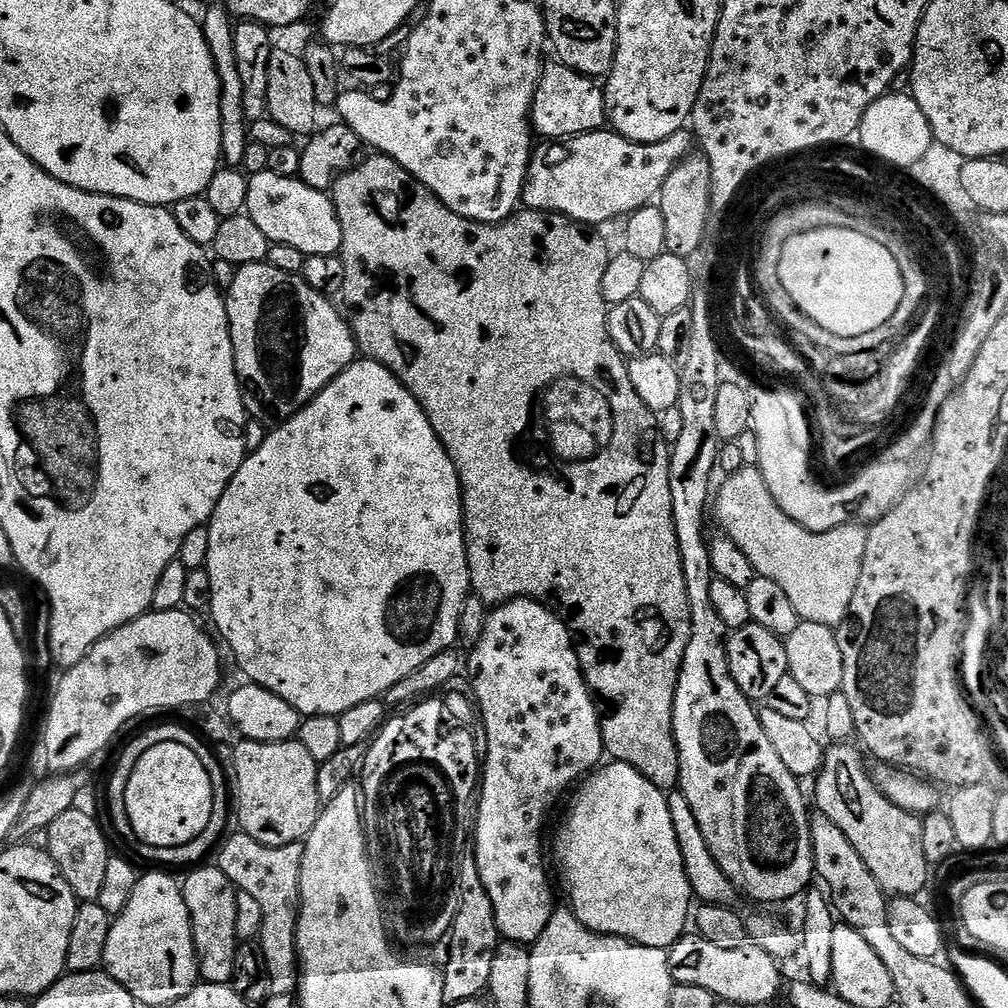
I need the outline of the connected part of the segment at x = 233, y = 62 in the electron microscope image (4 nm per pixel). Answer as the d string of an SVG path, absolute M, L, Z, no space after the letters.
M216 2L202 16L202 27L206 46L210 46L210 54L214 58L216 73L220 79L220 113L222 114L222 150L223 163L228 166L240 166L243 155L250 141L250 121L246 118L246 106L242 106L242 77L238 74L238 58L234 52L234 17L223 3Z

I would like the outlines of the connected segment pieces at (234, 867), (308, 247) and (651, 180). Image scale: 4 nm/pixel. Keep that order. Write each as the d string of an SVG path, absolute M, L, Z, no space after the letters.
M236 830L220 848L215 863L230 878L230 882L239 891L251 894L262 909L262 930L258 943L262 946L262 954L266 958L266 970L270 978L270 993L274 996L292 996L298 988L298 957L296 954L296 927L300 917L300 871L302 870L303 843L287 844L281 848L267 848L257 844L254 838Z
M273 172L254 173L248 176L248 207L246 214L266 234L272 244L294 246L294 250L302 250L305 258L309 256L334 256L342 246L342 222L332 205L332 197L328 192L314 190L314 186L306 186L299 178L291 176L282 178L282 174Z
M597 130L584 132L571 140L553 143L549 148L552 149L548 153L540 150L532 153L528 177L524 183L523 207L538 212L557 212L569 216L581 226L589 226L588 224L608 224L616 219L619 221L653 203L659 197L666 178L670 178L670 170L674 170L674 166L678 166L678 162L693 151L694 136L691 131L681 130L670 134L670 138L662 138L662 142L639 144L611 130Z

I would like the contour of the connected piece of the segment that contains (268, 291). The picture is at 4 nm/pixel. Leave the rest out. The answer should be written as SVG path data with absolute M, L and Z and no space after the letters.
M268 263L263 264L242 264L236 269L234 286L226 289L226 303L228 305L228 325L232 335L232 345L234 346L234 362L236 363L236 373L240 379L240 390L244 393L244 408L248 411L249 417L256 420L276 420L272 422L283 422L289 420L294 414L298 414L307 406L315 396L338 374L342 374L350 365L356 363L358 359L358 349L356 347L356 336L352 333L351 323L347 319L340 317L340 312L335 308L333 301L327 296L318 294L308 283L304 281L303 275L286 274Z

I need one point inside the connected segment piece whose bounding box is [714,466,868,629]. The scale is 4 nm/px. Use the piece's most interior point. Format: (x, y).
(819, 571)

